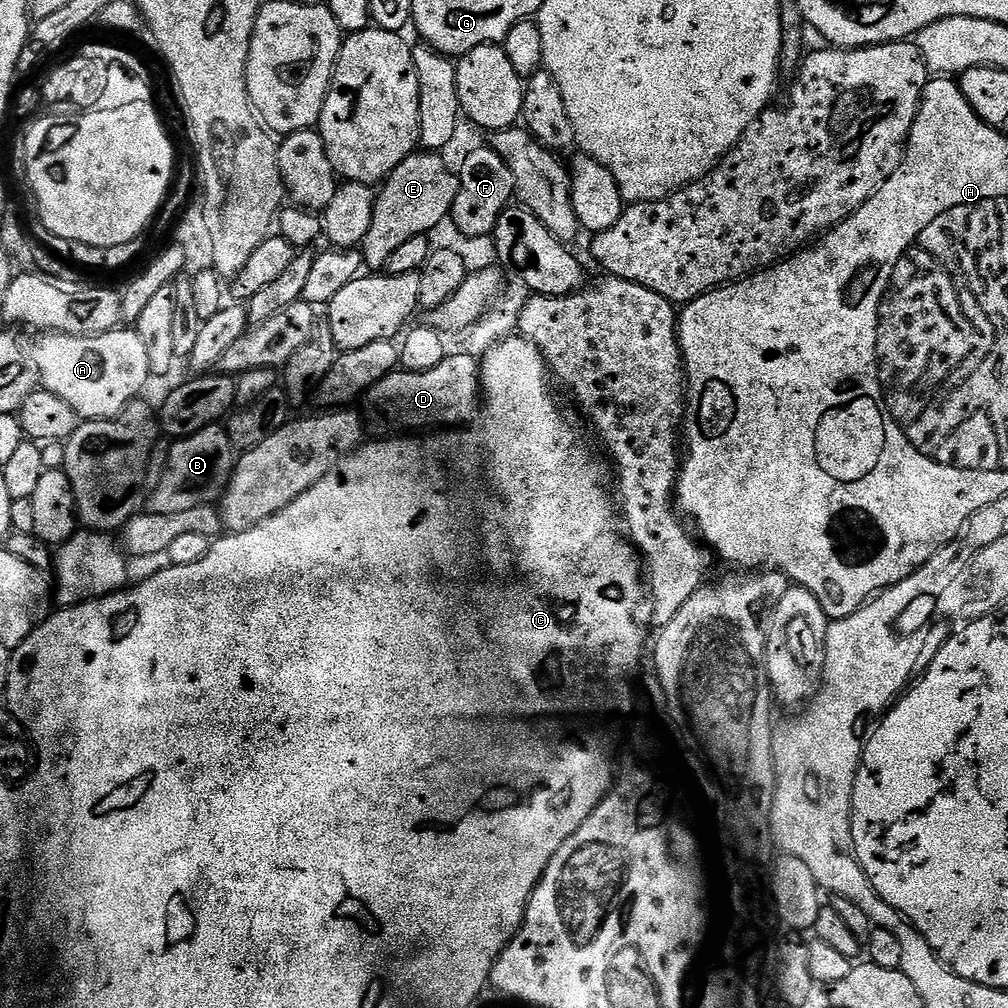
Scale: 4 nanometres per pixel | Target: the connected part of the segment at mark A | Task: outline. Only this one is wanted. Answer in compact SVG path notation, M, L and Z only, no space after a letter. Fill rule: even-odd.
M117 326L111 332L100 332L91 338L86 336L71 336L65 332L45 331L44 336L36 344L35 375L39 387L45 388L50 394L58 394L66 406L76 411L77 417L84 420L111 420L123 412L126 405L133 403L136 396L144 388L150 369L146 358L146 346L142 346L142 338L134 330L128 332L124 326Z

